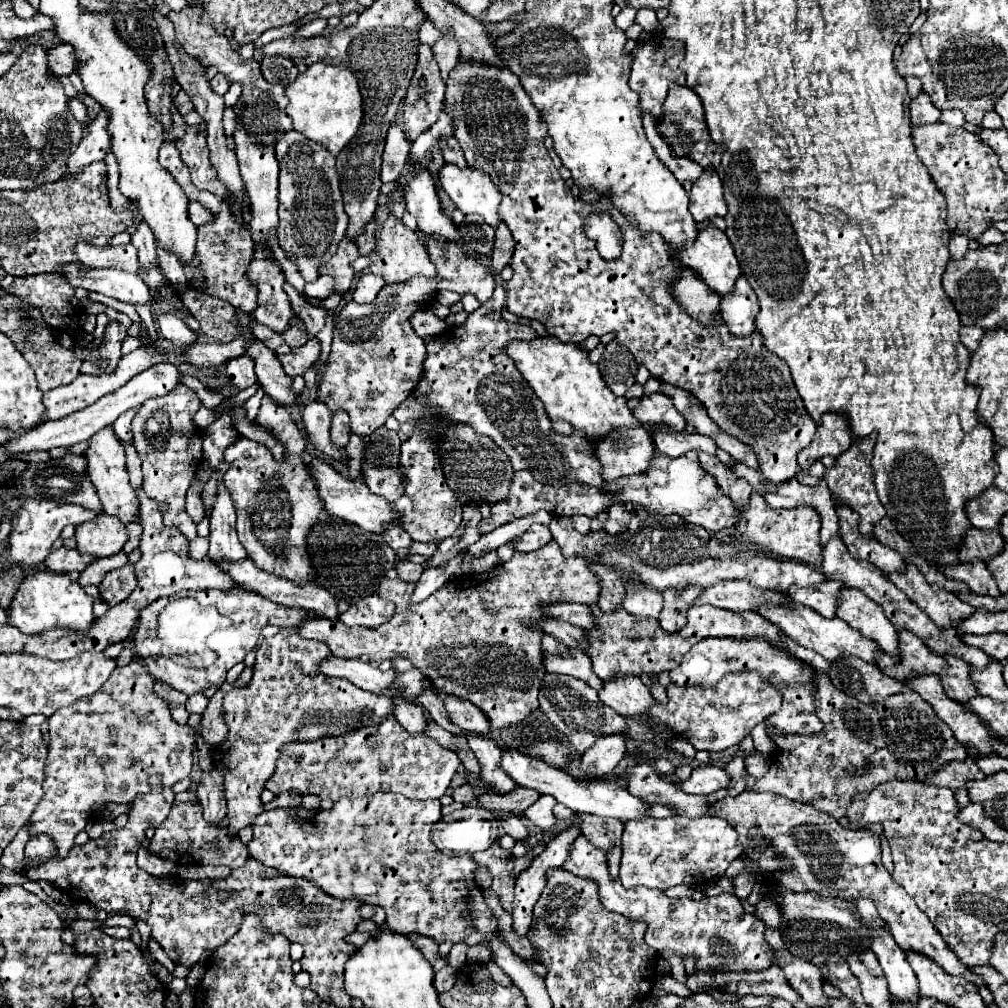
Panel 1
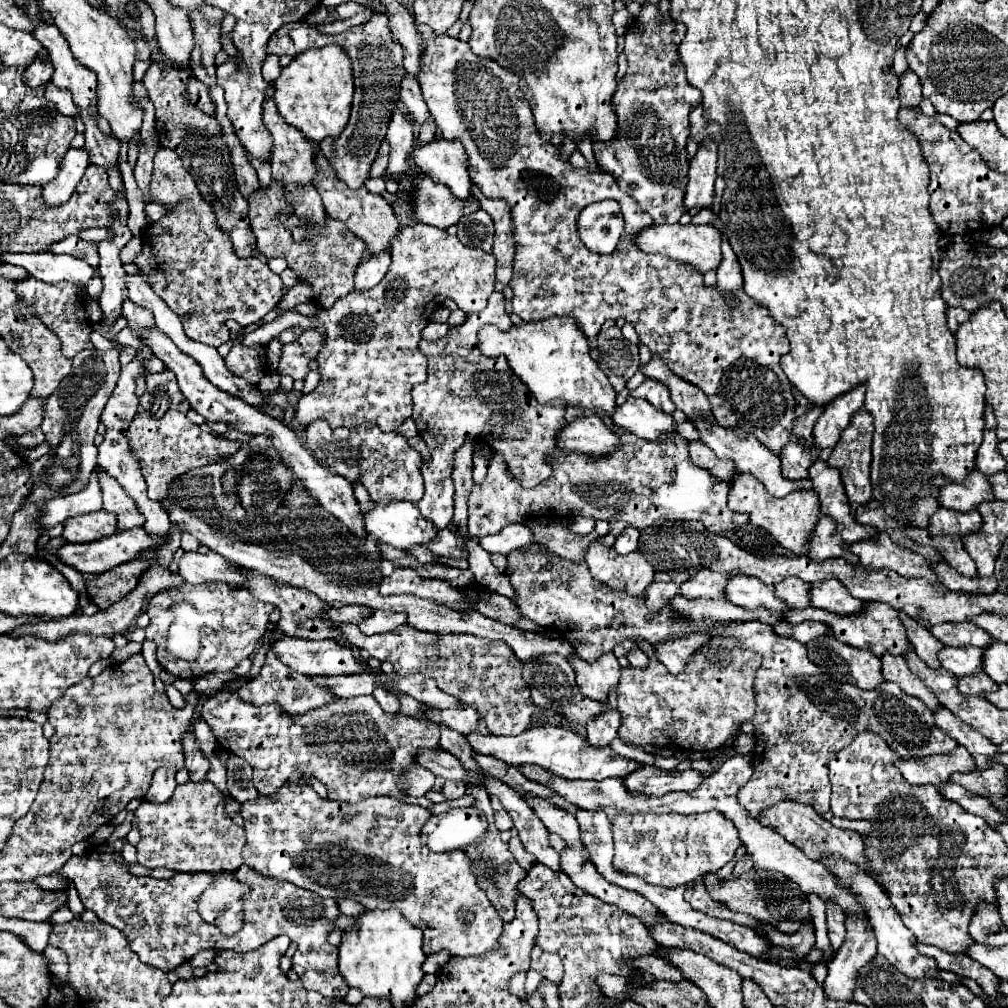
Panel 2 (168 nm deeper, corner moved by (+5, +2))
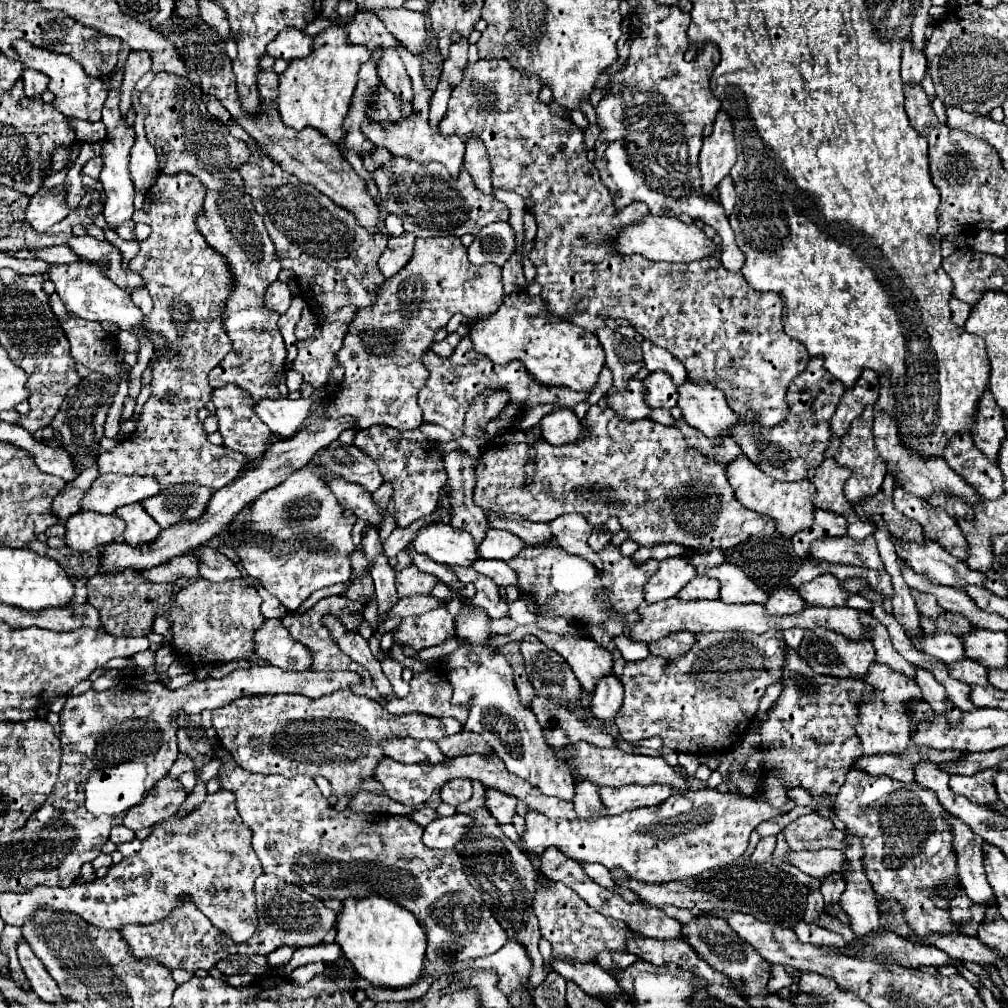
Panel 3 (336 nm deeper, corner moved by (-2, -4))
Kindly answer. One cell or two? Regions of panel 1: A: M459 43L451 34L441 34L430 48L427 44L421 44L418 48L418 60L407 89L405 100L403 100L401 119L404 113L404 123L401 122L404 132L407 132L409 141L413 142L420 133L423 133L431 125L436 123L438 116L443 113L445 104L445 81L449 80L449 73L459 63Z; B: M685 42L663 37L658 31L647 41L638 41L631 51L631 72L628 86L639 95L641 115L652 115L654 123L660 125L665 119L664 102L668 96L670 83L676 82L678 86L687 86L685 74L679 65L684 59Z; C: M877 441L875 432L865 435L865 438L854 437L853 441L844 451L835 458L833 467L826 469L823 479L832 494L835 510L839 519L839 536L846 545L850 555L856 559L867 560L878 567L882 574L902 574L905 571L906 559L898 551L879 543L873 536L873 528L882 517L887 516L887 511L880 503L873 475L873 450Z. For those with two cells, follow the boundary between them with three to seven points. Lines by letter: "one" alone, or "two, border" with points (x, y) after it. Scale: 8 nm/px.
A: two, border (431, 47), (433, 58), (437, 62), (441, 79), (444, 82)
B: one
C: two, border (834, 502), (849, 506), (858, 515), (858, 529), (865, 536), (872, 536)

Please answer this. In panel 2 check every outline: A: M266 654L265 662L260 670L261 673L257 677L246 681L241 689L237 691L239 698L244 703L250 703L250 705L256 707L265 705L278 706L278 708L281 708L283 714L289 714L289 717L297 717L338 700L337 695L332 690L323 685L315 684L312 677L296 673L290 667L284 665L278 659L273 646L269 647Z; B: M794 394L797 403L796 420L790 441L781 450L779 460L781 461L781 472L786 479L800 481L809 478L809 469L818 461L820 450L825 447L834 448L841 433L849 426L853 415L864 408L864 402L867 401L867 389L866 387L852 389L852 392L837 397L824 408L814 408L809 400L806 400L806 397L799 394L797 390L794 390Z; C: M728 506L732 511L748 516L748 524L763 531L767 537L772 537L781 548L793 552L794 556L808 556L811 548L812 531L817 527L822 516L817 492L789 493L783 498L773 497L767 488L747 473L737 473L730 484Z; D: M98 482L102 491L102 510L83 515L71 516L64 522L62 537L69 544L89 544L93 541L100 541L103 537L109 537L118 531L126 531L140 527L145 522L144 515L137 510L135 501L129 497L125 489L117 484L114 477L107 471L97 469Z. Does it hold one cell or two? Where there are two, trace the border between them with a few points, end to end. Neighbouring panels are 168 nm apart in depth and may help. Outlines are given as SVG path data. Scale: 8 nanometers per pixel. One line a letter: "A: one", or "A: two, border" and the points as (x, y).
A: one
B: two, border (822, 408), (813, 425), (811, 435), (813, 445), (820, 449)
C: one
D: two, border (102, 510), (109, 510), (115, 514), (117, 519), (116, 526), (119, 530)

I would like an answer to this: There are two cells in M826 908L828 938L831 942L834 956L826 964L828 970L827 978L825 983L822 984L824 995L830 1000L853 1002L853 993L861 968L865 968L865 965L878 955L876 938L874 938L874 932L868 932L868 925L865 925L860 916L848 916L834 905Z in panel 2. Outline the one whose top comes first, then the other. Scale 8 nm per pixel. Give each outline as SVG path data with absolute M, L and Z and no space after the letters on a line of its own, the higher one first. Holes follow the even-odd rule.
M834 905L827 906L826 908L828 938L831 942L831 948L833 948L832 951L836 952L845 942L847 934L845 921L847 915Z
M847 915L845 924L847 934L844 945L841 945L840 949L834 952L833 958L826 964L828 970L827 978L822 987L827 999L853 1002L857 976L860 976L861 968L865 968L865 965L878 955L877 943L876 938L874 938L874 932L868 932L868 925L865 925L860 916Z

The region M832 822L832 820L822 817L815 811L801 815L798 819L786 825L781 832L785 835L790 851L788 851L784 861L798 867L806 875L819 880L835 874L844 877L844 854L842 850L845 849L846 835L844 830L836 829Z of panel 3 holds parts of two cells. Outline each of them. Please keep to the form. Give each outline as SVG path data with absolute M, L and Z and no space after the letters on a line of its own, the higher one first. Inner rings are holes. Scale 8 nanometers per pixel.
M816 811L801 815L781 831L794 851L817 851L820 849L845 849L845 831L839 831L833 821Z
M820 849L817 851L788 851L786 863L798 867L806 875L822 880L824 877L844 874L844 854L842 850Z

